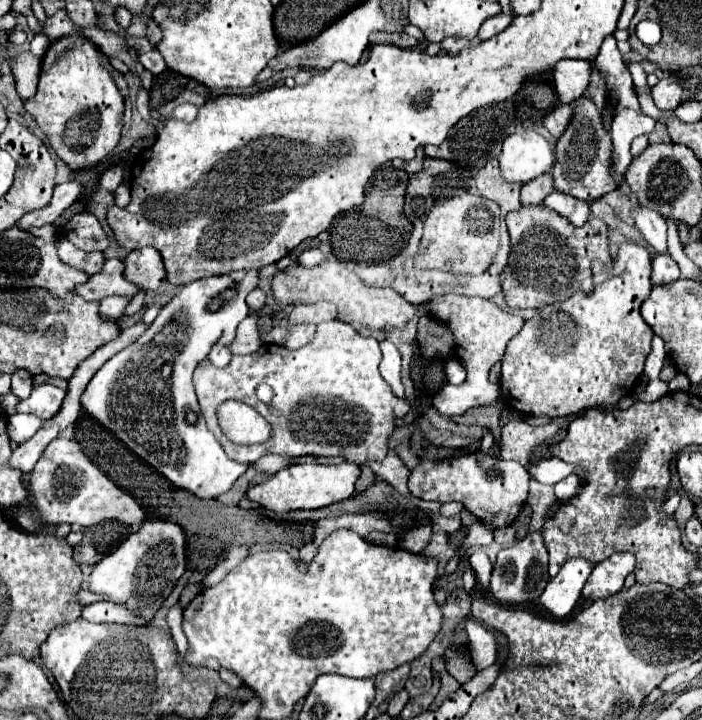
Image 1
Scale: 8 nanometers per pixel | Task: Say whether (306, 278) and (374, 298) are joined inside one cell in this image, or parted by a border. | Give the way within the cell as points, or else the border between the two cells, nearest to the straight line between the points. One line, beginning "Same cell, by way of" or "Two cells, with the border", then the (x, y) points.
Same cell, by way of (340, 285)

